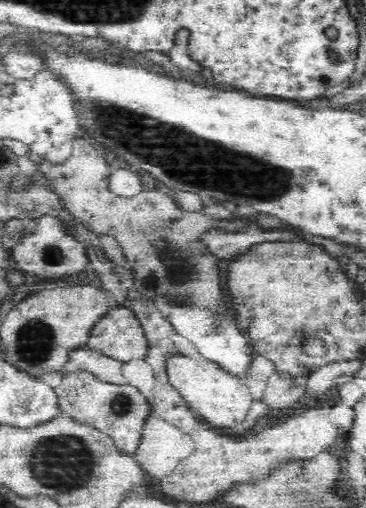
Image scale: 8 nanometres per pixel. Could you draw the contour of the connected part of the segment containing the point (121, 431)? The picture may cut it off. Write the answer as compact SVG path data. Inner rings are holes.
M77 371L65 373L61 384L54 391L57 393L60 409L67 418L105 434L113 440L114 448L119 452L134 456L148 416L147 401L137 388L129 384L109 384L90 372Z

